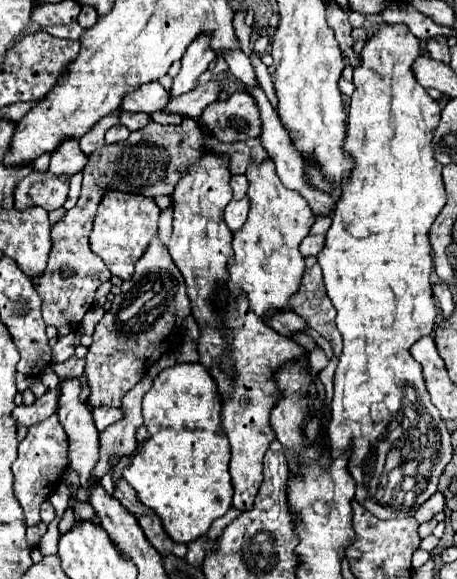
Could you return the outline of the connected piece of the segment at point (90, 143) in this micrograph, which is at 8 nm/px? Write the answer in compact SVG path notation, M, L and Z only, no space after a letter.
M120 110L104 116L104 118L92 128L92 132L86 134L86 136L80 140L80 148L82 148L82 152L84 152L86 156L90 156L94 150L98 150L98 148L104 146L104 134L106 134L106 130L108 130L110 126L120 124L118 116L120 116Z

